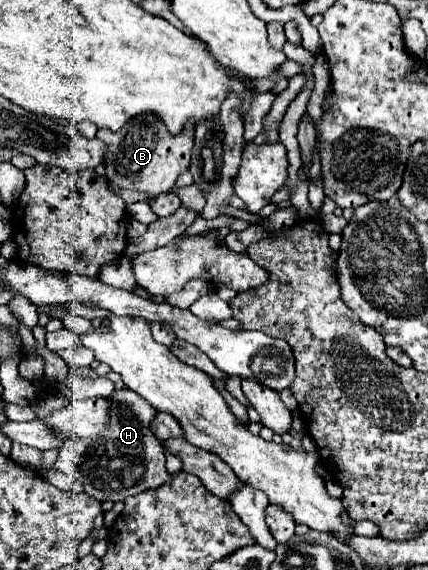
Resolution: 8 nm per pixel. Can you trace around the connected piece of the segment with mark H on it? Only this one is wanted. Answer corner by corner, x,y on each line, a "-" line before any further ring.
126,387
114,389
108,401
110,401
108,427
96,437
66,441
60,447
60,455
54,463
58,471
80,481
84,493
98,499
100,503
106,499
114,503
124,501
130,495
156,489
170,477
164,467
166,457
162,455
162,445
150,431
150,423
152,417
156,415
156,409
144,397

